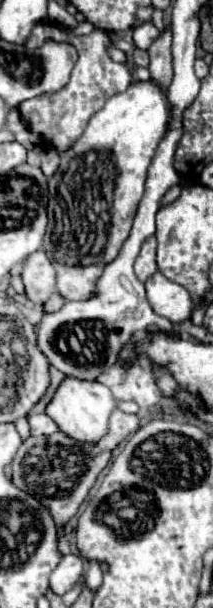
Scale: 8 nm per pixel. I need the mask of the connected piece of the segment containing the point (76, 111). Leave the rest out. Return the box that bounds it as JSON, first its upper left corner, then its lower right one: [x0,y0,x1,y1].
[19,23,131,151]

